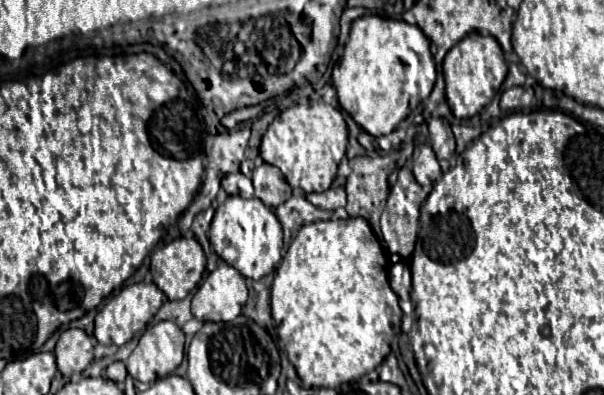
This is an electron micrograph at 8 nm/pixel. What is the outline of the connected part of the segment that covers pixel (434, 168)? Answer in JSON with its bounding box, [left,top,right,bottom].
[412,144,442,186]

